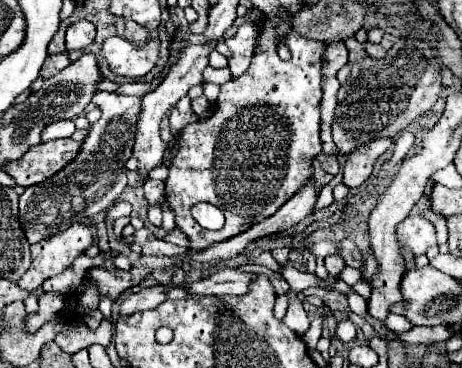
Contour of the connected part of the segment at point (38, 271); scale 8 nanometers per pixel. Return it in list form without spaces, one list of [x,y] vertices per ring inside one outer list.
[[[73,224],[65,232],[31,246],[31,266],[29,272],[17,282],[23,290],[35,290],[47,278],[61,274],[67,266],[75,262],[93,244],[93,234],[89,224]]]

